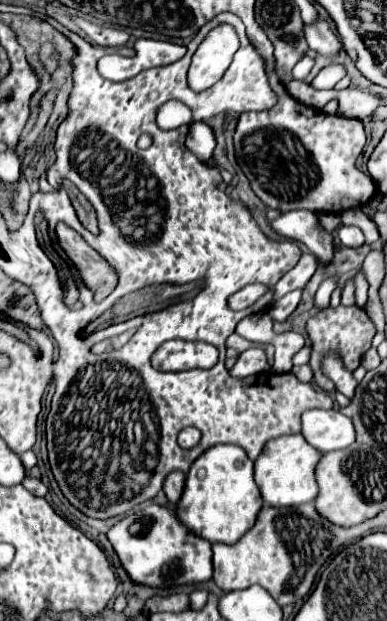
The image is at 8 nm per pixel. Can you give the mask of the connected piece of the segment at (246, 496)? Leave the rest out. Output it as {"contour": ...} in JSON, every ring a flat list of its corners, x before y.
{"contour":[[212,446,186,474,186,486,178,502,176,516,194,534,212,544,234,544,256,524,262,504,262,492,254,480,254,462,246,452,238,446]]}

